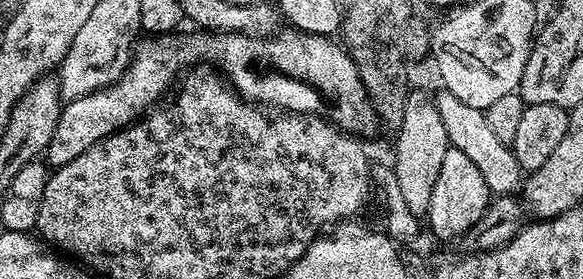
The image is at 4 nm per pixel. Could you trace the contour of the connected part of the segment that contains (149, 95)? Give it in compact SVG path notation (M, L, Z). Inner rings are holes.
M200 29L190 32L190 35L174 33L142 38L119 81L87 97L66 102L61 109L59 125L55 125L55 137L49 142L48 166L56 169L67 165L100 139L137 122L169 86L174 86L182 72L198 65L212 65L242 99L254 105L270 103L277 107L273 109L298 115L324 112L333 126L358 137L371 130L373 123L375 127L373 104L365 93L357 62L336 38L296 29L281 29L266 36L223 35Z

